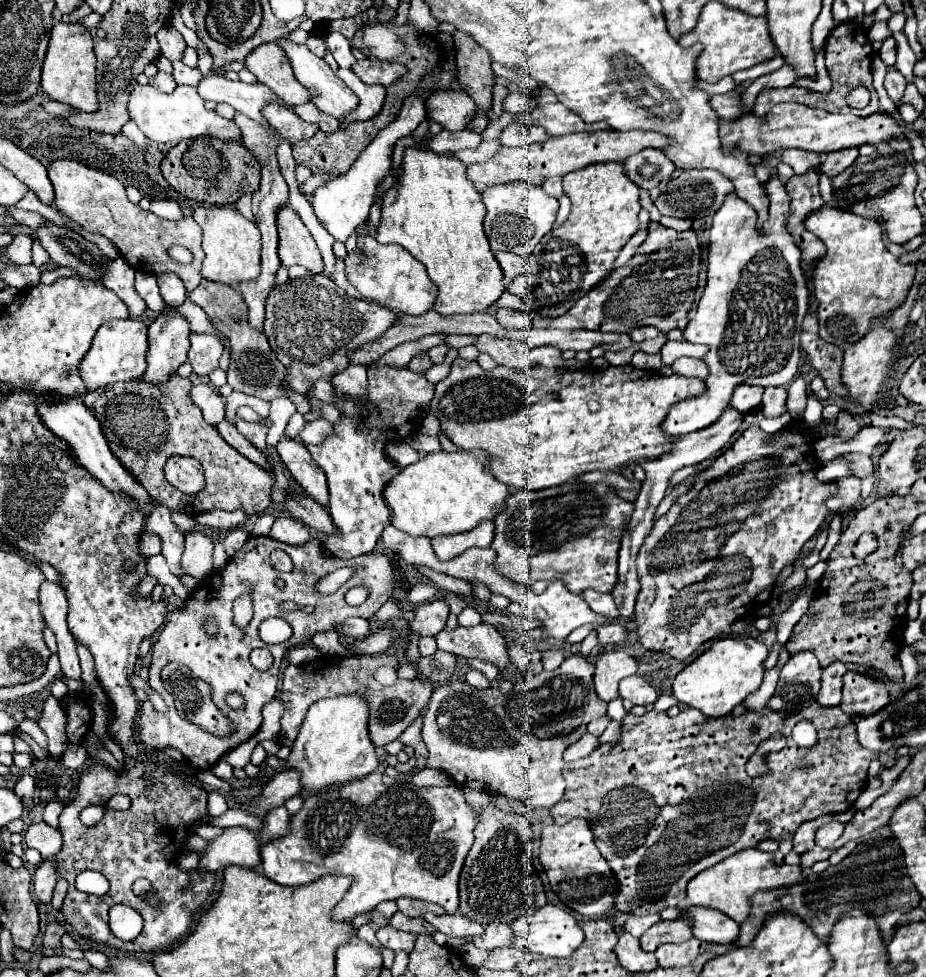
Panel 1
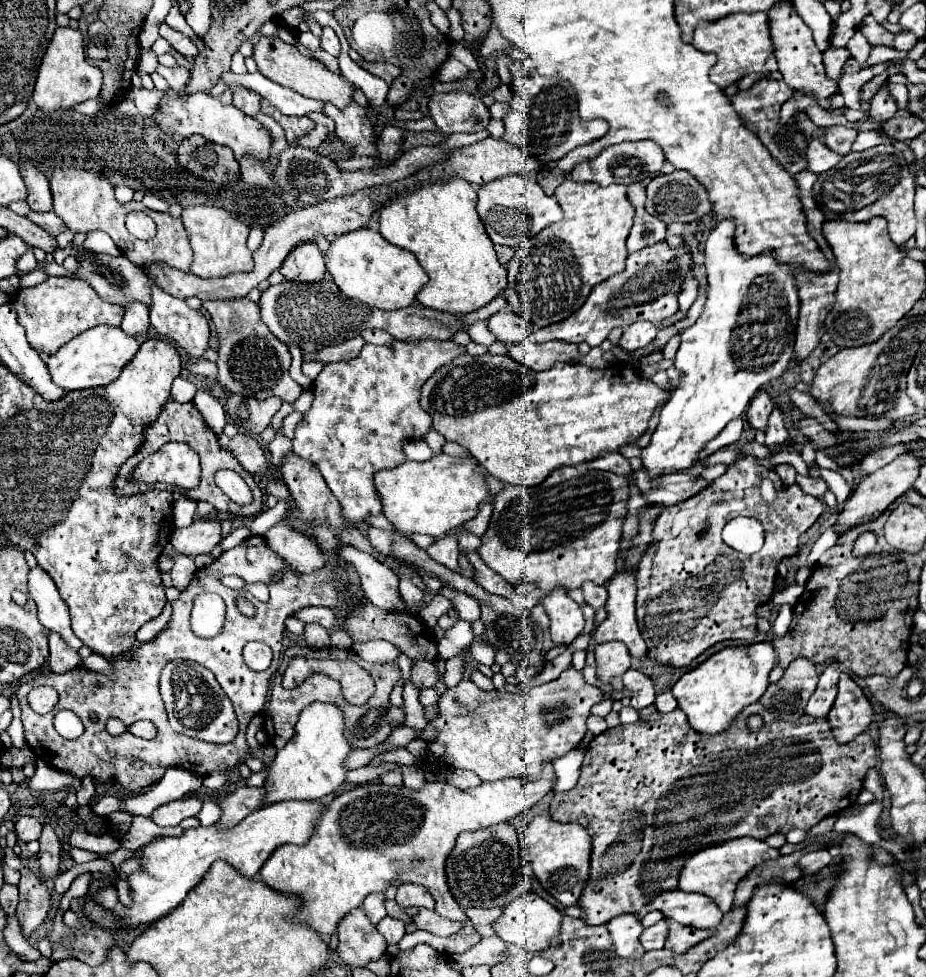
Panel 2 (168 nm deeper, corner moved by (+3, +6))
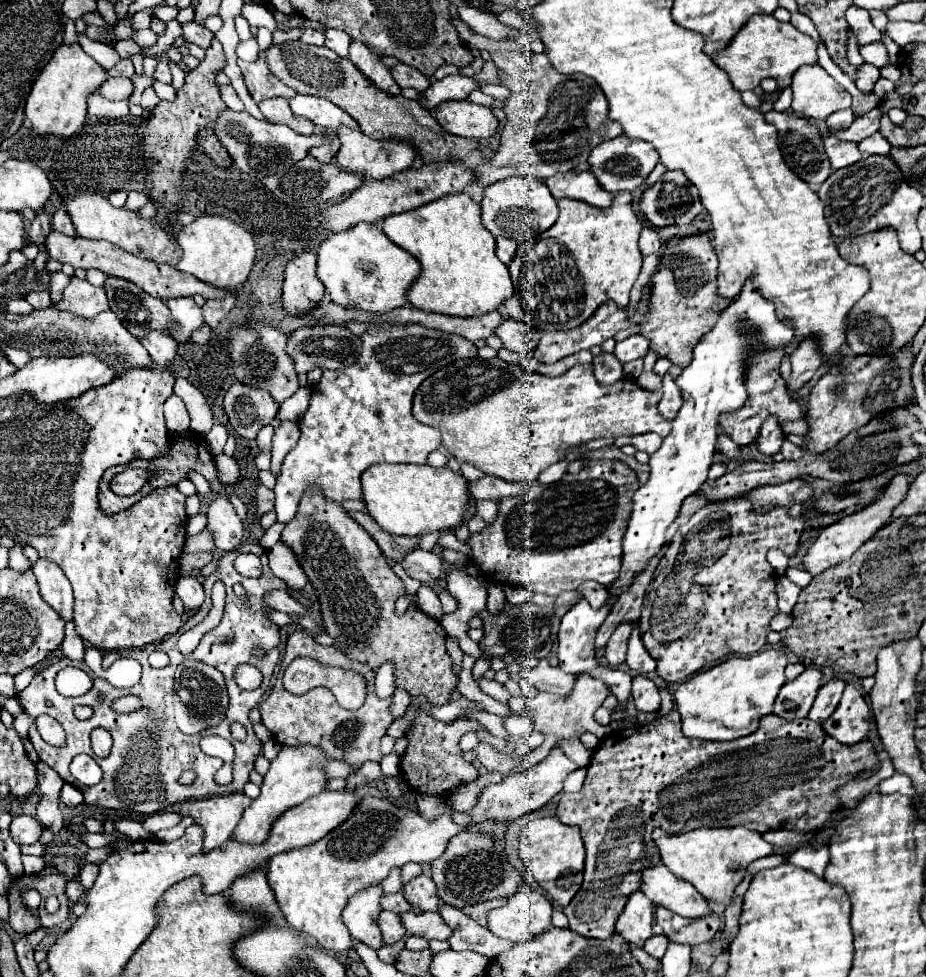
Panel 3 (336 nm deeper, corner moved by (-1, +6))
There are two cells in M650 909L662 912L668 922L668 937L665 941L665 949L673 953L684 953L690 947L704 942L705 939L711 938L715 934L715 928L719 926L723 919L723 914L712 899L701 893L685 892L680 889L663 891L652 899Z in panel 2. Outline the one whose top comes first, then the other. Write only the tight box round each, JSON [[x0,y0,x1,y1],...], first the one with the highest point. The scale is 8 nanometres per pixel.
[[650,889,723,930],[665,920,715,953]]

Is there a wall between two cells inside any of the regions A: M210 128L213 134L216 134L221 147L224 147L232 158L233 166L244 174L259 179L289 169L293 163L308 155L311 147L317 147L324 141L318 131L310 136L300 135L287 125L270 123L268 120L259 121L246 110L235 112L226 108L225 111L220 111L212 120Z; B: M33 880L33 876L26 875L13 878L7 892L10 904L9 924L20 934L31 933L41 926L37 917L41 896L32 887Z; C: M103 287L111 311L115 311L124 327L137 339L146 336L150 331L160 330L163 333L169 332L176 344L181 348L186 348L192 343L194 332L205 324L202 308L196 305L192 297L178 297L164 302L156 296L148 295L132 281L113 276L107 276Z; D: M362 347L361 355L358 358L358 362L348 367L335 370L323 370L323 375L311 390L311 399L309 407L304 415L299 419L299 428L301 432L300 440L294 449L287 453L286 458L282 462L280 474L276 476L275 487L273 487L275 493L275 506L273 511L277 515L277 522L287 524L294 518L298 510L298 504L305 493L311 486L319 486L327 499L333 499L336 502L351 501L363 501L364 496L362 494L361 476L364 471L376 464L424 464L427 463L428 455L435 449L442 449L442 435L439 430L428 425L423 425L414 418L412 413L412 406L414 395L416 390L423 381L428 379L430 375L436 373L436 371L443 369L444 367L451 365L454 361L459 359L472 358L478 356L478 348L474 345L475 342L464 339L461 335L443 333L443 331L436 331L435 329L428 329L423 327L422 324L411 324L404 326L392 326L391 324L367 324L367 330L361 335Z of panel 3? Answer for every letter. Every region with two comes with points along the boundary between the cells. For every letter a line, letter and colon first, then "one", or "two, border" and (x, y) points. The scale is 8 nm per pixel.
A: one
B: two, border (31, 887), (24, 888), (21, 891), (20, 897), (22, 903), (36, 914)
C: two, border (165, 301), (172, 321), (168, 328), (169, 331)
D: one

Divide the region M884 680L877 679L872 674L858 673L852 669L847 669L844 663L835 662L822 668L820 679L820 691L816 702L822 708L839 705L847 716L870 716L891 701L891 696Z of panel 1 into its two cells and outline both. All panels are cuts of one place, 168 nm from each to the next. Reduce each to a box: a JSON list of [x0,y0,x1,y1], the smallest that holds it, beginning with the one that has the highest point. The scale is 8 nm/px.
[[816,662,849,708],[839,669,891,716]]

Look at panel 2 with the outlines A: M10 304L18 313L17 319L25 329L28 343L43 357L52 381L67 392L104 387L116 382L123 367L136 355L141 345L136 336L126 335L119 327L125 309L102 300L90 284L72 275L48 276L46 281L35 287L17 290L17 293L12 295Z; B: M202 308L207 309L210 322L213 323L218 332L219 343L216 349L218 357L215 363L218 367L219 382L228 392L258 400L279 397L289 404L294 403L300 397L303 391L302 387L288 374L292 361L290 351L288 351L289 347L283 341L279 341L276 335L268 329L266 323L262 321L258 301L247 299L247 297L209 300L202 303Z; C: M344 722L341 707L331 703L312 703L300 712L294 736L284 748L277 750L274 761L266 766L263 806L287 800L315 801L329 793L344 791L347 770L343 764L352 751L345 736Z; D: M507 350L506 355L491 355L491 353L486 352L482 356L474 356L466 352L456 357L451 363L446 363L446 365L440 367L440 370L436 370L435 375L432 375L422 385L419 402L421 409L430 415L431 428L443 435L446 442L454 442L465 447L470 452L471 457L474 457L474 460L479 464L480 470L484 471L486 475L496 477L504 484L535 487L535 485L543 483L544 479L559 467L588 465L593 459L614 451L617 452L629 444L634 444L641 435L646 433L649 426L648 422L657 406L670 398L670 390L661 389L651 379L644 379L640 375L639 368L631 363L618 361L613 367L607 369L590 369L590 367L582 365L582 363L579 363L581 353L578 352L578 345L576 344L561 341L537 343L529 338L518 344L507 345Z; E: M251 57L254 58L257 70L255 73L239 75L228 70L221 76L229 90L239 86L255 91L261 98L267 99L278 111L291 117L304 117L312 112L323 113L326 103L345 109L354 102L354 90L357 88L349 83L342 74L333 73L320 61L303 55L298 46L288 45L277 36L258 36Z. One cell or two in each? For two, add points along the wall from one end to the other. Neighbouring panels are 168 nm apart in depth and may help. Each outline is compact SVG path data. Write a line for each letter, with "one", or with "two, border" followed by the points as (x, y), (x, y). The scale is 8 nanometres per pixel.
A: two, border (118, 326), (100, 324), (88, 328), (68, 340), (54, 353), (43, 357)
B: one
C: one
D: two, border (507, 354), (531, 370), (546, 370), (560, 361), (578, 362)
E: two, border (258, 72), (279, 84), (288, 86), (310, 98), (322, 100), (325, 103)

